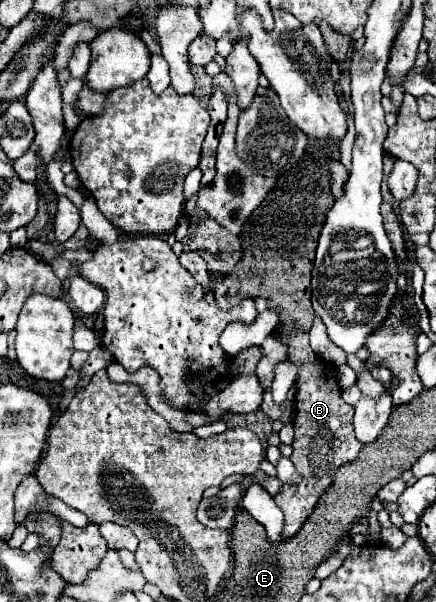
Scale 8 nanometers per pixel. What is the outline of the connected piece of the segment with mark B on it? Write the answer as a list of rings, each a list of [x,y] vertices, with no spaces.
[[[309,331],[289,333],[289,359],[299,367],[297,395],[295,395],[295,439],[291,461],[301,473],[301,483],[285,483],[275,495],[275,503],[285,515],[283,541],[295,537],[303,527],[307,515],[317,505],[317,499],[327,491],[335,471],[353,461],[361,451],[361,443],[353,433],[353,407],[341,399],[341,387],[337,383],[337,369],[327,367],[309,345]]]

